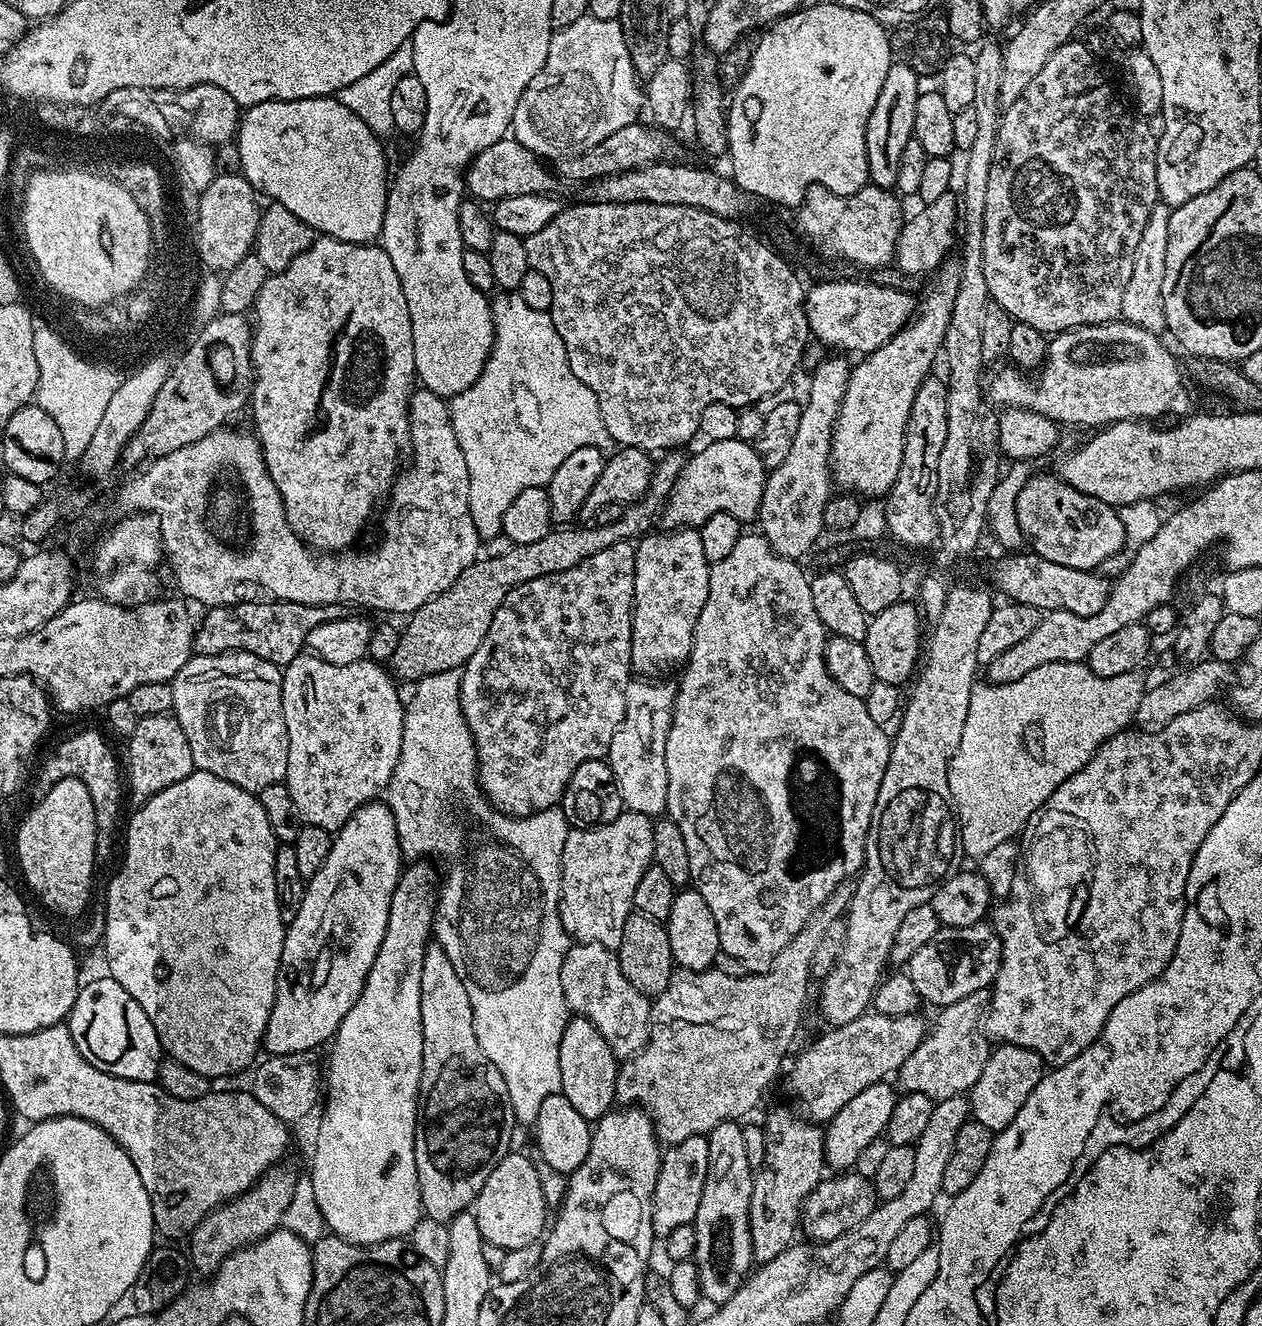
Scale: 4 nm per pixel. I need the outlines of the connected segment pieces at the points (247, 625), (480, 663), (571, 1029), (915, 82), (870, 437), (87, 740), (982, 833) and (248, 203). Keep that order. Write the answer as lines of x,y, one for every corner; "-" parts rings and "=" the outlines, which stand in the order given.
263,598
249,604
237,602
207,609
204,621
196,629
195,651
201,656
221,656
223,652
249,652
271,664
283,666
301,655
302,642
307,641
310,630
322,622
342,620
346,615
342,604
299,604
289,600
=
623,540
598,550
571,570
562,570
562,574
522,582
502,598
482,646
464,664
460,709
476,743
480,790
489,805
500,811
497,813
515,818
557,807
574,770
582,762
607,757
626,710
628,681
634,676
630,642
635,557
636,544
=
573,1015
568,1021
566,1030
562,1034
562,1046
558,1046
558,1070
562,1070
562,1082
560,1091
566,1098
570,1098
570,1106
582,1114
589,1122
595,1122
607,1112
613,1111
616,1104
616,1073
618,1071
618,1057
606,1044
606,1038
602,1036
584,1016
=
899,62
889,63
886,70
886,82
878,93
878,102
866,126
866,162
869,181
877,188
895,189
898,178
898,162
902,160
902,150
906,142
913,140
914,109
918,107
918,98
922,91
921,77
910,66
=
952,262
945,263
931,277
932,293
925,300
919,301
911,321
901,332
894,334
890,342
886,342
878,350
867,353
860,365
853,367
848,373
846,394
842,398
840,413
832,431
832,478
837,489
857,497
887,497
888,491
898,478
898,470
902,470
902,454
906,426
914,406
914,398
918,394
918,386
929,379
932,363
941,355
944,346
944,335
950,324
951,311
954,310
955,295
958,294
960,269
=
76,732
68,736
48,756
44,769
40,772
41,789
53,788
62,778
78,778
90,790
94,802
96,819
96,851
101,857
112,852
116,840
116,823
120,820
120,784
122,788
122,768
116,765
116,756
100,732
=
1050,662
1030,670
1026,678
1005,684
977,683
970,694
962,742
952,755
948,781
952,807
958,821
958,844
968,856
979,858
1001,842
1019,837
1036,811
1045,804
1111,736
1125,731
1135,721
1138,702
1142,702
1146,683
1139,671
1102,678
1084,662
=
241,174
216,176
214,182
210,182
210,186
206,186
206,190
199,195
200,203
194,208
199,235
199,247
196,251
199,263
212,274
229,272
253,251
262,211
262,204
256,201
258,193
252,183

